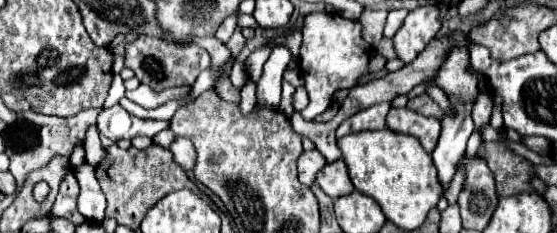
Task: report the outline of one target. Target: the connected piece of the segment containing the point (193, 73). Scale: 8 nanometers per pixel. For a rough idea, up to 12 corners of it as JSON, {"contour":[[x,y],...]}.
{"contour":[[138,36],[124,66],[154,90],[194,84],[210,66],[200,46]]}

